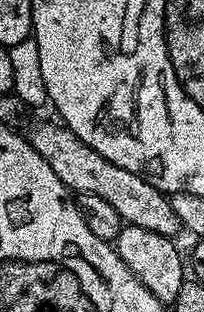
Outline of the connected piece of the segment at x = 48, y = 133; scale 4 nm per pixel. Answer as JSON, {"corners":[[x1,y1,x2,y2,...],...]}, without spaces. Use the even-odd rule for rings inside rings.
{"corners":[[63,123,36,124,26,132,29,142,42,154,42,158,62,178,64,185,73,194,85,196,94,194,103,198,118,210,125,224,142,226,142,230,154,230,154,234,162,234,169,238,176,238,181,235,182,229,178,220,178,214,174,214,174,206,171,199,165,193,159,192,150,182,146,182,136,172,122,170,122,166,114,166,98,150,86,146,82,138,78,138,71,130,64,127]]}

